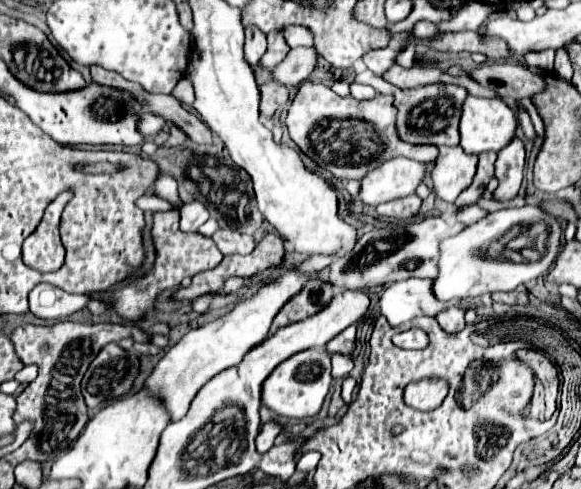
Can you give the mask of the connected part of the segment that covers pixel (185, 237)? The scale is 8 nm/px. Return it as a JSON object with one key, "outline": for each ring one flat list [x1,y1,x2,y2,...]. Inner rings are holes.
{"outline":[[178,210,172,212,156,212,152,222,152,242,156,248,156,262,150,272,146,272,142,278,132,278,126,286,110,292,106,298,100,298,110,310,114,310,120,318,138,322,148,310,152,310,154,300,160,292,166,288,178,288,182,278,194,276,198,272,214,268,224,256,216,248,214,240,208,236,202,236,198,232,182,232,178,228]]}

